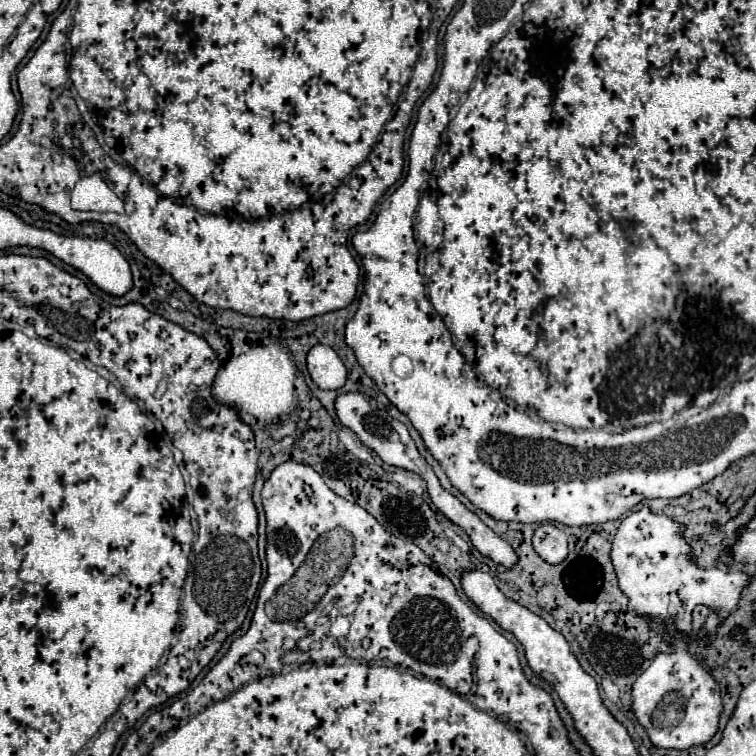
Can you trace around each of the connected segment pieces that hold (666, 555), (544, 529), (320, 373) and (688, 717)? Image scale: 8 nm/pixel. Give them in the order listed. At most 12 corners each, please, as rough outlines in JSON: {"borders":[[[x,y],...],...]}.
{"borders":[[[648,507],[622,519],[612,563],[630,609],[714,635],[750,577],[700,569],[684,527]],[[552,523],[532,537],[534,551],[550,565],[568,555],[568,539]],[[328,345],[308,351],[308,371],[320,389],[340,389],[346,367]],[[688,649],[660,653],[632,685],[654,747],[710,741],[720,687]]]}

